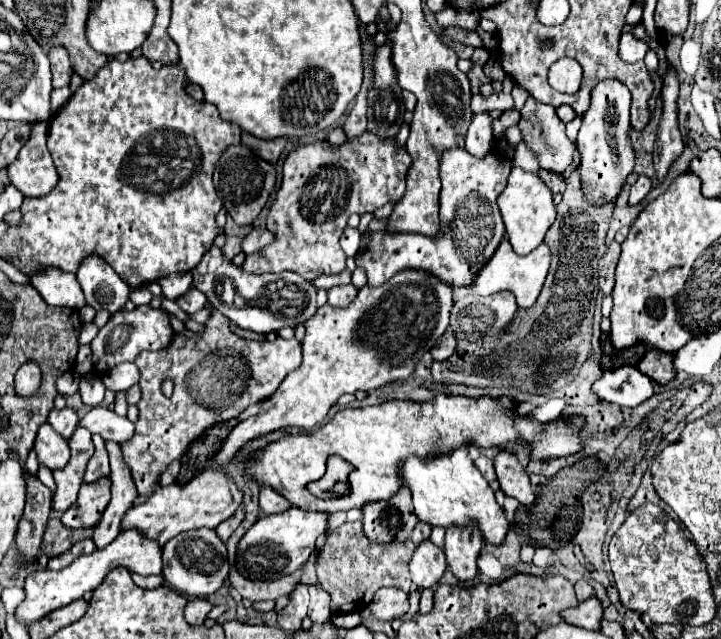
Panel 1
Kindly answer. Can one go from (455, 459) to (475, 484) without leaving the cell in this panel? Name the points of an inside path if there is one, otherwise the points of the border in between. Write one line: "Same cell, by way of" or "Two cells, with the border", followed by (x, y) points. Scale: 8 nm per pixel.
Same cell, by way of (460, 476)

